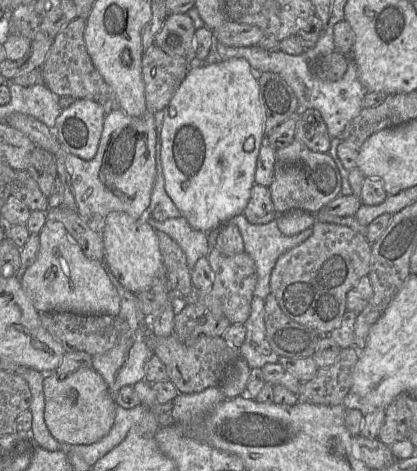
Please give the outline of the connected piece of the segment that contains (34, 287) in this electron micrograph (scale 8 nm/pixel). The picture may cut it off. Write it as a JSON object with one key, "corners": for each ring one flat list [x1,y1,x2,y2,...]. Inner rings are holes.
{"corners":[[47,221,39,239,36,260,21,278,22,288,38,312,119,315,120,296,103,268,103,262,87,258,62,223]]}

